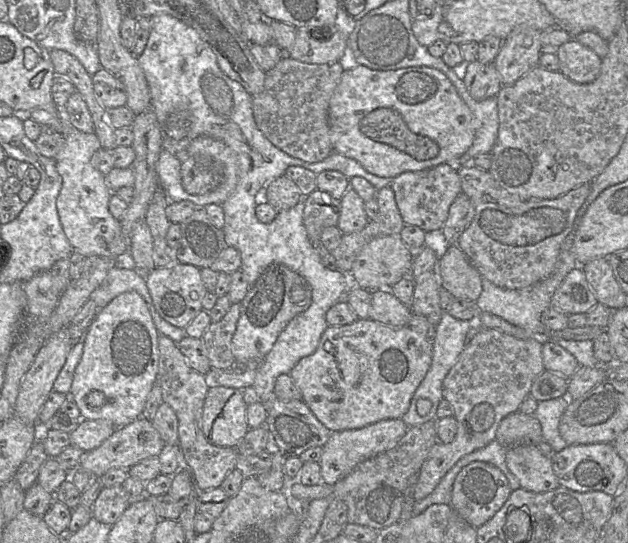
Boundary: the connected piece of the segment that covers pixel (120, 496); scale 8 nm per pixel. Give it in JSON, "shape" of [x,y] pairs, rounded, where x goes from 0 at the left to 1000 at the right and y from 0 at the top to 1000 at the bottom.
{"shape":[[[196,891],[167,897],[158,910],[145,941],[154,959],[180,967],[205,934],[205,919]]]}

